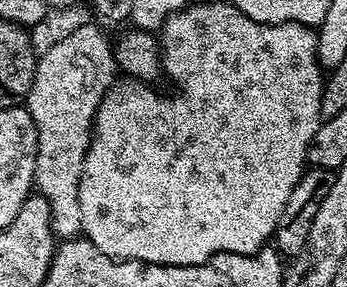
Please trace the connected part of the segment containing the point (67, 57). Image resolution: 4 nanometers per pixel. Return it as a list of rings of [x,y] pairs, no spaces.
[[[91,22],[82,28],[77,28],[72,34],[56,40],[50,50],[37,59],[34,82],[24,101],[38,132],[34,186],[37,193],[43,195],[50,204],[52,231],[60,240],[75,238],[82,232],[82,210],[79,207],[78,184],[81,180],[85,154],[92,139],[92,126],[95,122],[97,108],[100,107],[109,88],[115,85],[118,78],[115,49],[111,41],[108,42],[104,38],[104,34],[99,28],[102,29]]]

